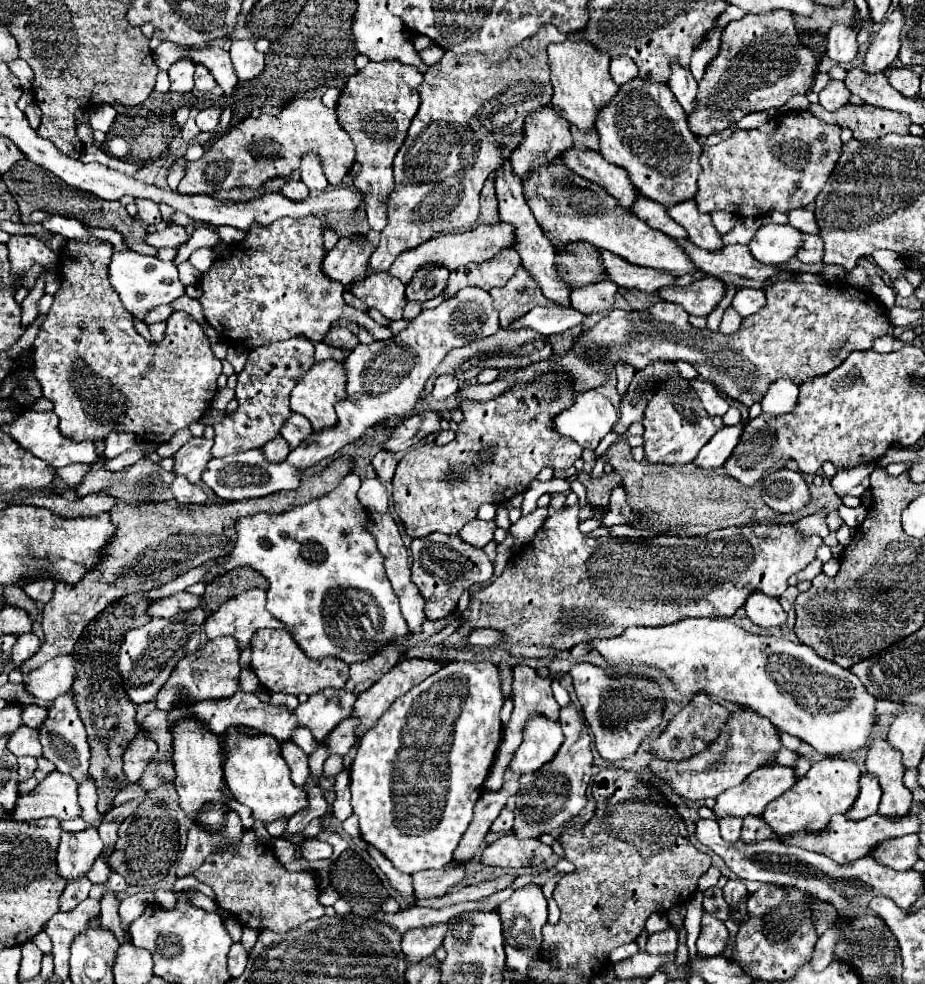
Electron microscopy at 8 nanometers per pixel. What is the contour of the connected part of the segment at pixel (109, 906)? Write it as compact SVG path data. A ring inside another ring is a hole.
M108 892L100 900L102 910L100 910L100 922L106 922L108 928L112 928L118 934L118 940L124 942L124 932L120 928L120 916L118 916L118 902L114 900L114 894Z

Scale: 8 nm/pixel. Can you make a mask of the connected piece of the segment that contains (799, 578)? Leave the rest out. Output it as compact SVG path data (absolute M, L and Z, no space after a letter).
M812 560L804 570L800 570L798 574L794 574L788 582L790 584L798 584L798 582L804 582L804 580L812 580L820 572L822 572L822 562L820 560Z

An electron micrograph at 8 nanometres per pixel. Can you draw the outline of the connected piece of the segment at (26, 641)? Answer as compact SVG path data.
M26 634L26 636L18 636L18 642L14 644L14 652L12 652L12 662L14 668L20 670L20 666L32 658L40 648L40 640L36 638L36 634Z

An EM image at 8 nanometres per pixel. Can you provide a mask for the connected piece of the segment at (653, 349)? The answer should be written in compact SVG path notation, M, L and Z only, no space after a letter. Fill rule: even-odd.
M776 282L772 286L766 288L766 306L744 318L742 326L738 332L734 334L722 334L722 332L710 332L708 328L694 328L688 320L688 314L678 308L676 304L666 304L666 302L656 302L652 308L648 310L612 310L606 318L602 318L592 330L584 332L580 336L580 342L574 342L574 346L568 350L568 354L564 354L558 360L542 360L536 364L530 364L522 370L510 372L506 378L496 380L492 384L468 384L464 388L458 390L458 400L456 406L462 408L464 402L472 400L472 402L486 402L486 400L494 400L500 394L512 390L514 386L524 386L530 384L534 380L538 380L544 374L550 372L562 372L570 376L570 386L574 392L586 392L586 390L594 390L602 384L608 382L608 374L616 368L616 362L624 362L634 366L636 370L642 370L646 364L656 362L656 360L684 360L690 362L702 378L710 380L718 392L746 404L752 406L754 402L762 400L768 386L772 382L776 382L778 378L790 378L796 384L802 384L802 380L810 378L810 376L822 376L830 370L834 370L836 366L840 366L850 352L854 350L870 350L872 348L872 340L878 336L888 334L890 330L890 320L888 320L888 312L878 304L878 300L874 300L874 296L870 292L860 292L856 288L844 288L844 286L830 286L830 284L798 284L798 282ZM590 348L602 348L604 350L604 358L602 360L592 360L588 356Z

